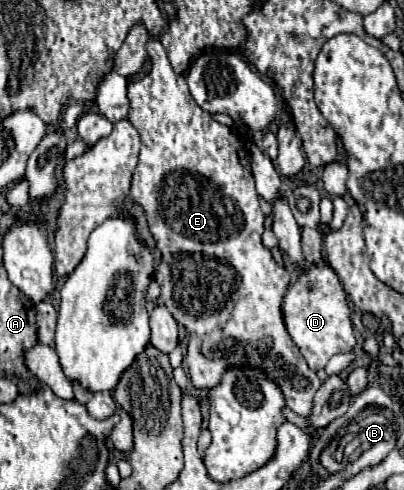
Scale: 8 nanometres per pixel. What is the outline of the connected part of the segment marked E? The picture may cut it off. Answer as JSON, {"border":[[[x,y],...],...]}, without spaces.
{"border":[[[158,39],[146,45],[152,71],[128,85],[130,113],[128,121],[140,135],[140,161],[134,169],[130,199],[138,203],[148,219],[150,233],[156,241],[160,261],[154,281],[160,285],[160,301],[172,317],[188,331],[188,349],[184,363],[196,389],[214,389],[220,385],[226,369],[260,369],[274,381],[286,405],[306,417],[312,407],[314,393],[322,387],[320,377],[306,365],[304,357],[292,343],[282,321],[282,297],[290,283],[290,271],[272,259],[270,249],[262,245],[264,215],[260,211],[254,177],[250,173],[250,157],[238,137],[216,123],[210,113],[198,109],[186,87],[184,75],[176,75],[170,67],[166,51]]]}

